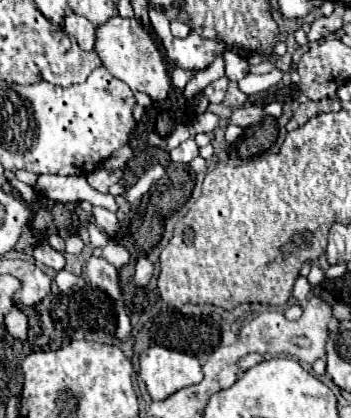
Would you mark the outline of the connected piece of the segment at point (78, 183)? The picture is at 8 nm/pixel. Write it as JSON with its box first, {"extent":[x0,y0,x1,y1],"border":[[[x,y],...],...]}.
{"extent":[35,174,117,210],"border":[[[43,174],[39,176],[35,188],[45,192],[51,200],[57,202],[81,202],[87,200],[93,206],[101,206],[107,210],[117,210],[115,198],[111,194],[97,192],[85,176],[57,176],[57,174]]]}

